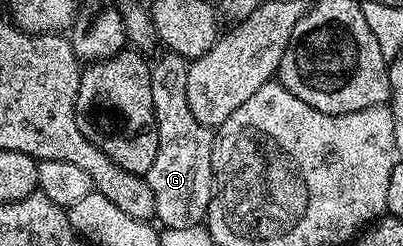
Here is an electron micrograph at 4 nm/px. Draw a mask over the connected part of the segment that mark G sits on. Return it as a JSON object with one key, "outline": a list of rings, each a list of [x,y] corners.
{"outline":[[[166,51],[151,64],[151,91],[154,99],[154,114],[157,118],[158,153],[155,154],[147,179],[151,186],[151,194],[155,194],[156,219],[162,220],[164,227],[191,227],[202,223],[209,211],[209,203],[213,197],[213,137],[214,133],[205,124],[191,114],[191,106],[187,106],[187,70],[189,64],[185,57]]]}

